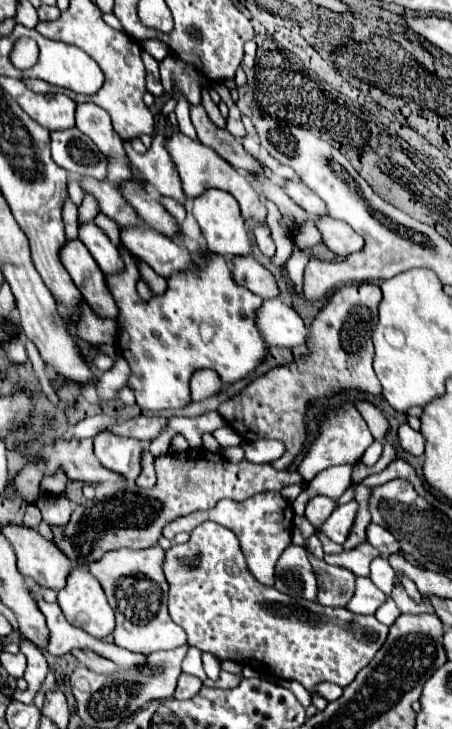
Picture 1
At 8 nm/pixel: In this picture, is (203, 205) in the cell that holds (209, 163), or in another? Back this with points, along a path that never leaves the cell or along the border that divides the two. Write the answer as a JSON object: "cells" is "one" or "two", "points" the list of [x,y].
{"cells":"two","points":[[190,200],[197,198],[209,189],[226,191],[238,200],[243,219],[247,224]]}

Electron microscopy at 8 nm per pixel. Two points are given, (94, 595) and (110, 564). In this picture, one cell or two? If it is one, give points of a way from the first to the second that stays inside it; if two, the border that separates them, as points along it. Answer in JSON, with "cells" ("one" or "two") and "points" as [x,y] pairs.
{"cells":"two","points":[[88,566],[90,572],[100,581],[108,602],[115,612],[114,631]]}

